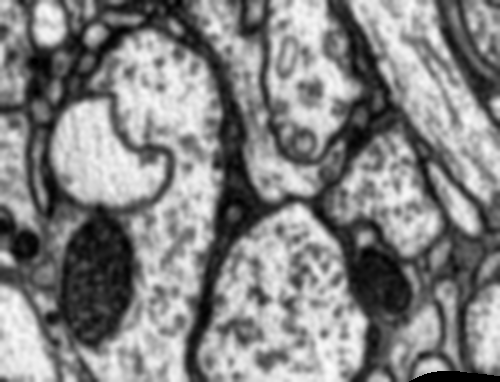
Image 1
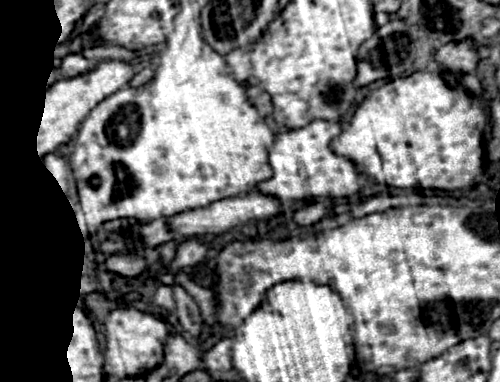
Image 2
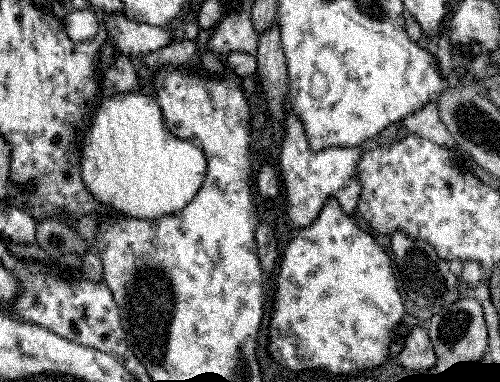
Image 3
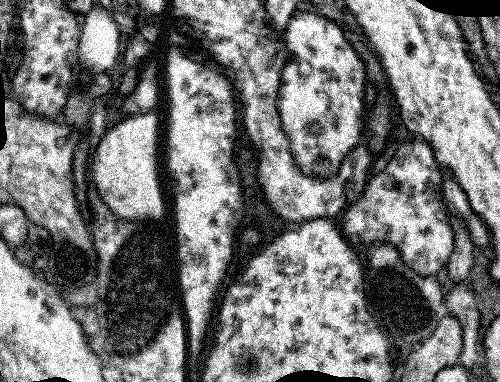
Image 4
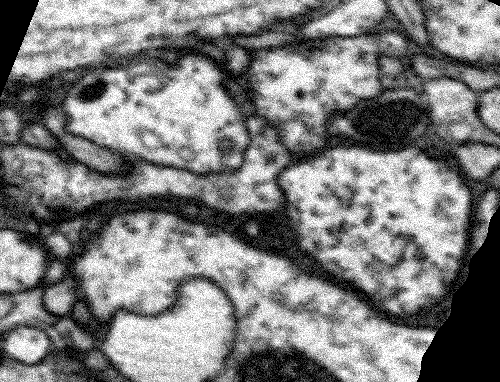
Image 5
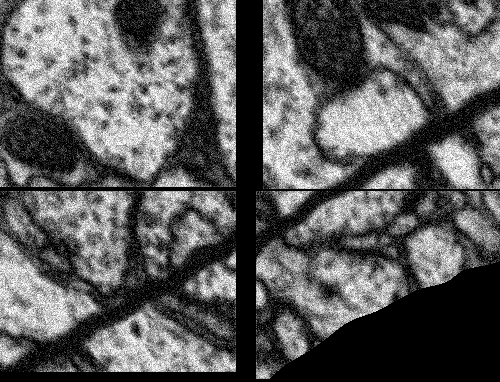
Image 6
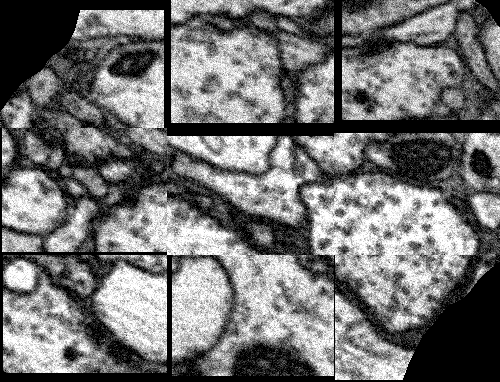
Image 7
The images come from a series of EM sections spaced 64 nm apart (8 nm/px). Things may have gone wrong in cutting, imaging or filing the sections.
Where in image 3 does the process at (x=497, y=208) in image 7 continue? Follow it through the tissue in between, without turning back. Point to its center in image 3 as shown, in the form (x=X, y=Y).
(x=420, y=355)

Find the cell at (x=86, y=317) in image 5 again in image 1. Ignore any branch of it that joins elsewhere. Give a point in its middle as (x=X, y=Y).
(x=87, y=61)

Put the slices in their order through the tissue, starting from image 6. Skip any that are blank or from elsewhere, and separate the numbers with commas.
6, 4, 1, 5, 7, 3, 2

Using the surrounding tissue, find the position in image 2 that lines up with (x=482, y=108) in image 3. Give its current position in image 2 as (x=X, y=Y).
(x=216, y=5)

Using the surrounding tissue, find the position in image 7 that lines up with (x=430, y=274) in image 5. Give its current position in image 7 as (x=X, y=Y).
(x=428, y=303)

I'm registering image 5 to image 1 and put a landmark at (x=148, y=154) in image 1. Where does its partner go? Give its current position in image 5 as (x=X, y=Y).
(x=185, y=295)

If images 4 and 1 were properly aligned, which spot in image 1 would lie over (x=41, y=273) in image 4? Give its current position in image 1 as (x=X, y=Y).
(x=0, y=255)

